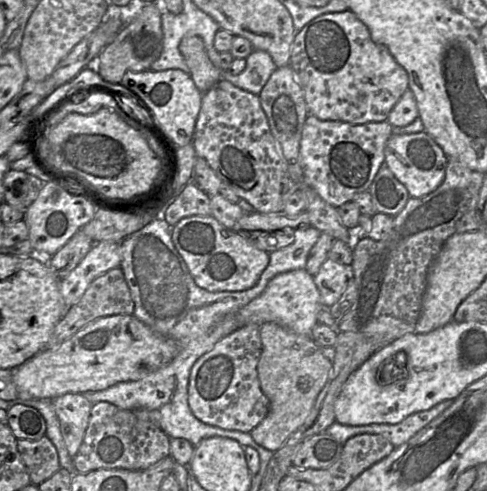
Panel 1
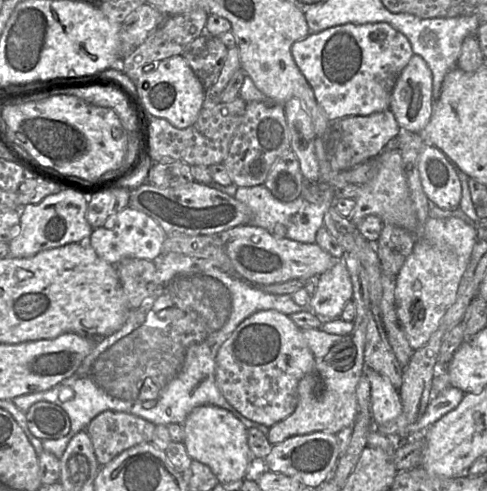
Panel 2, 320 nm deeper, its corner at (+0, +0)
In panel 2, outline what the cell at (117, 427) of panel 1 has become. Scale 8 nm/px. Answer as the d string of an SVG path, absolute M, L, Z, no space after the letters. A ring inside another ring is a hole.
M104 411L89 423L86 431L92 441L96 459L102 467L131 447L152 443L155 427L155 424L129 413Z

